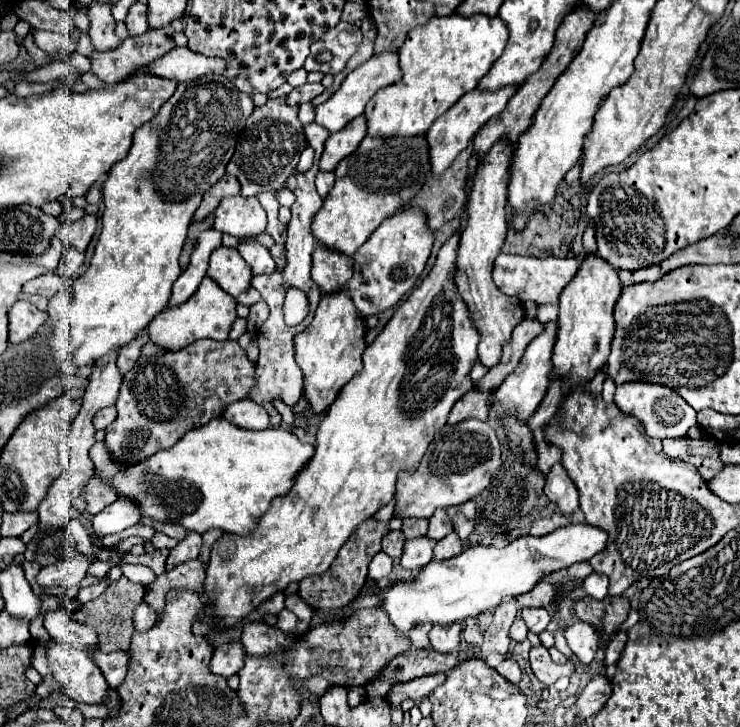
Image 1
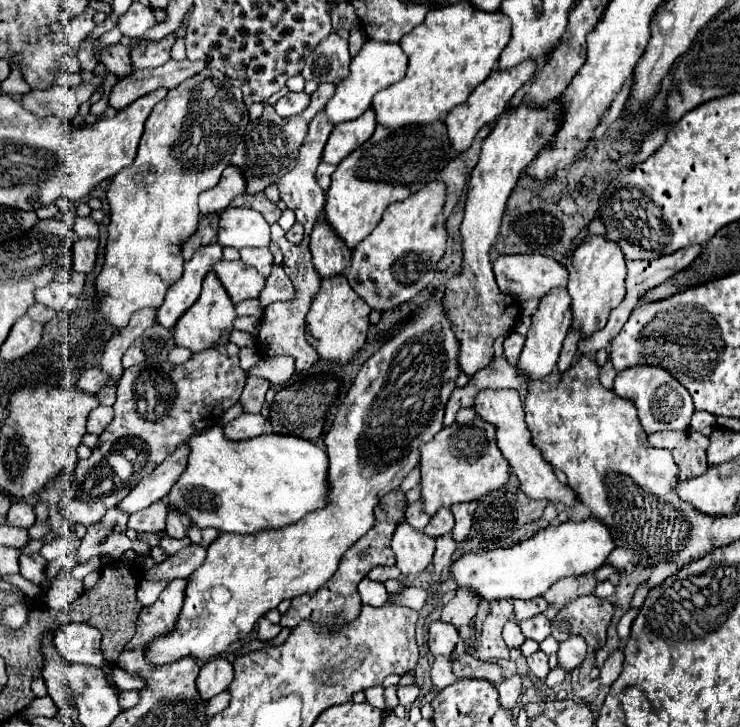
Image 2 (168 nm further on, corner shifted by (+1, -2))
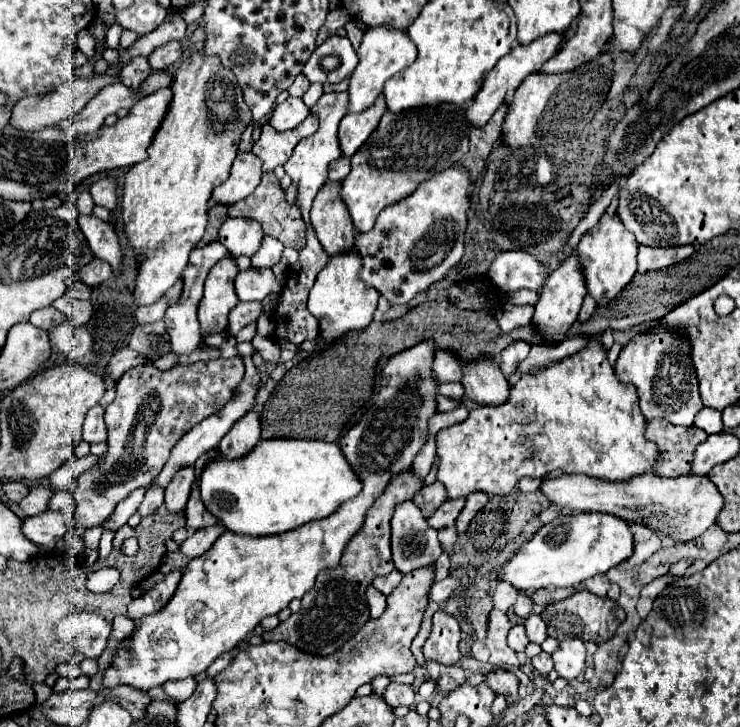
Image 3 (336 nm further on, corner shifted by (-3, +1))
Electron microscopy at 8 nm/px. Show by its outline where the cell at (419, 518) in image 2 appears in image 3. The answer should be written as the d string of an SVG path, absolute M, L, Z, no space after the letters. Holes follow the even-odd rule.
M434 482L430 486L424 486L416 498L414 498L414 504L424 512L424 518L430 518L438 508L440 504L446 500L446 490L440 482Z

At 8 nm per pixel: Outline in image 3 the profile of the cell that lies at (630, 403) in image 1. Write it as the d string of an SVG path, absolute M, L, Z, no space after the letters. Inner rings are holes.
M634 328L630 342L622 348L614 372L622 384L634 384L640 396L640 410L646 420L664 418L670 424L692 426L696 412L702 408L698 380L690 362L690 344L672 332L642 332Z

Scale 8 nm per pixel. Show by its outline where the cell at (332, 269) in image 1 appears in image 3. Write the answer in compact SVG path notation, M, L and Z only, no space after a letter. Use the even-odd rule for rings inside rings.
M328 182L316 194L310 220L328 256L348 254L354 248L354 226L346 204L340 200L340 184Z

